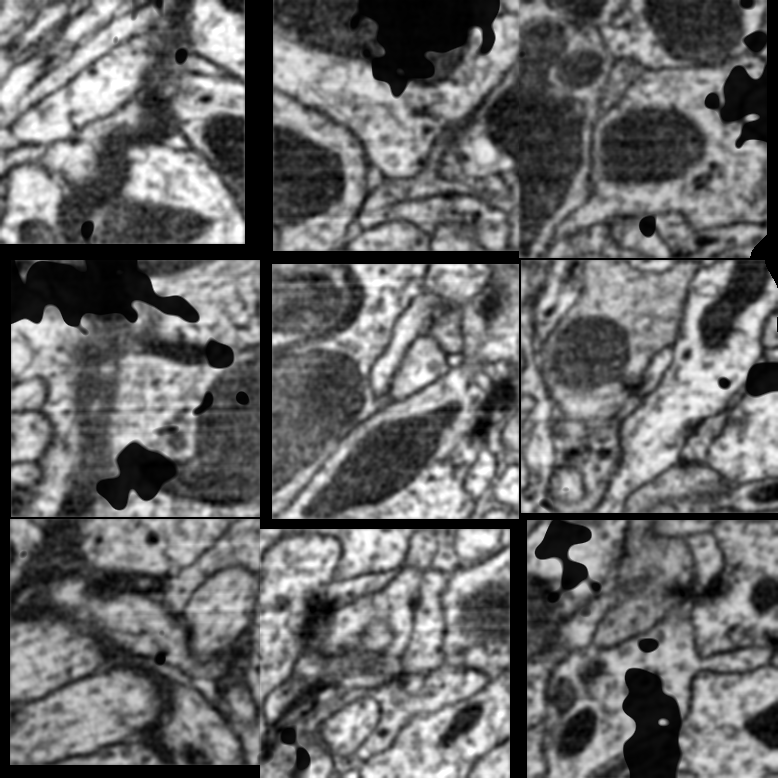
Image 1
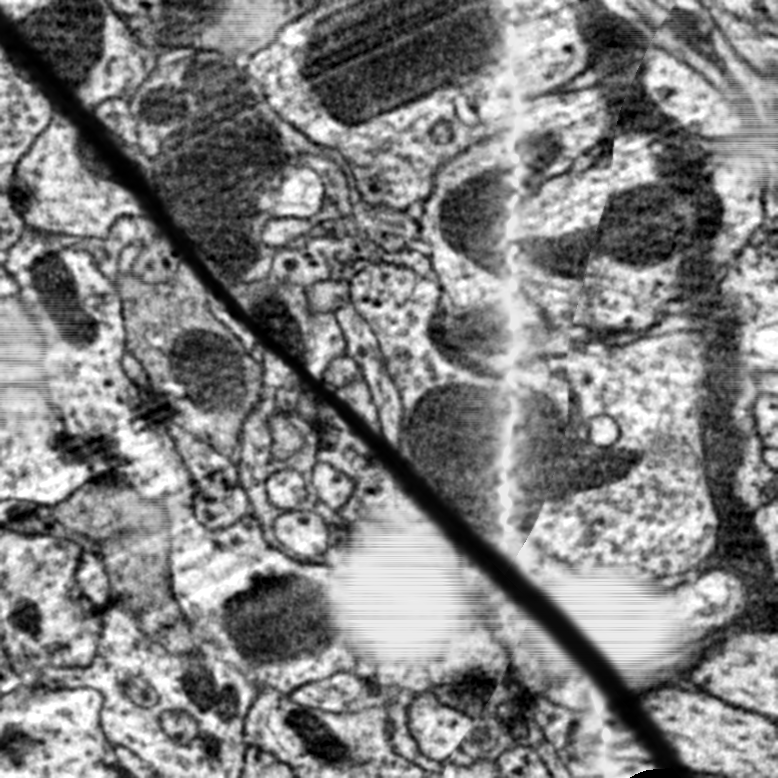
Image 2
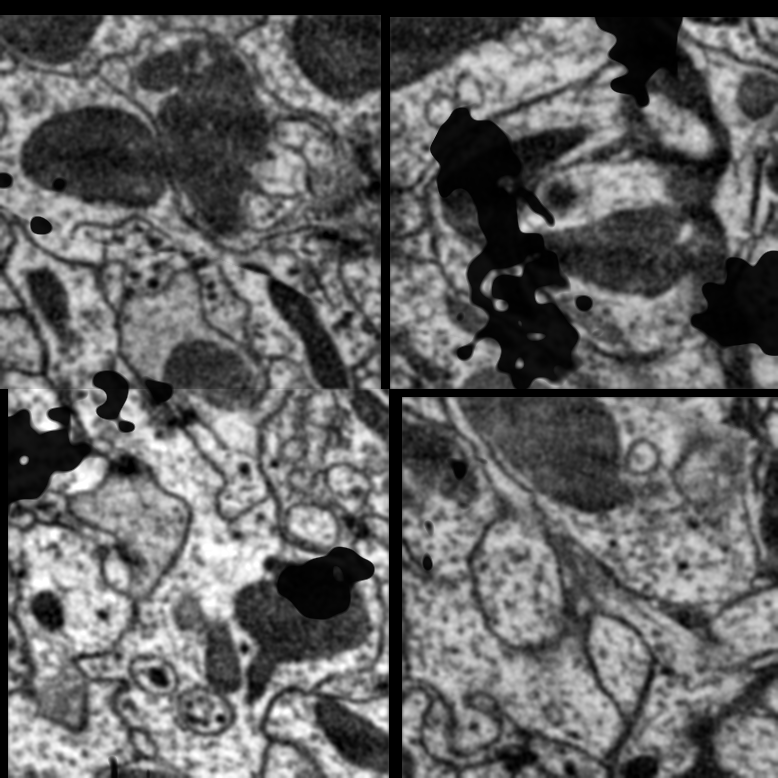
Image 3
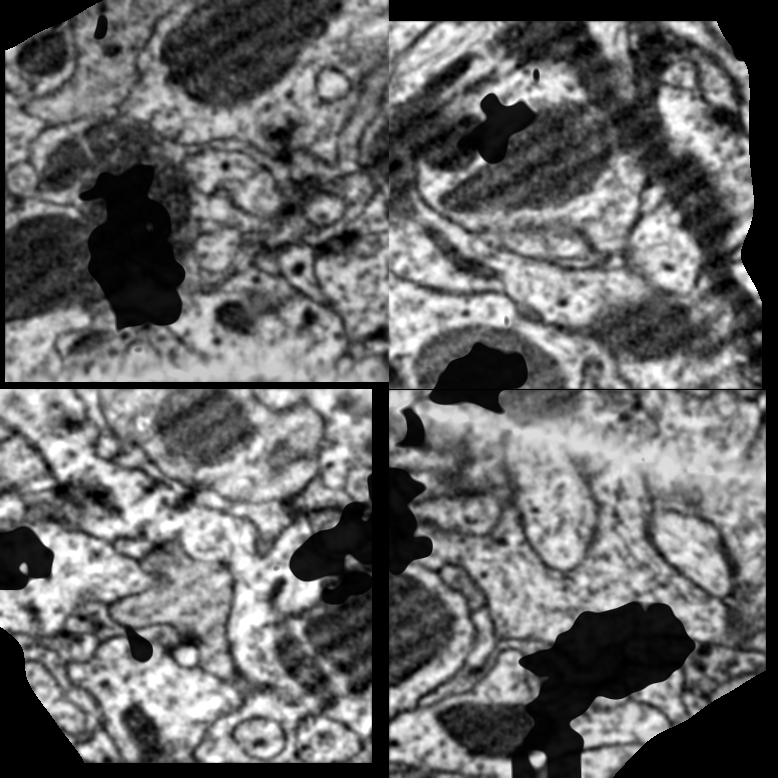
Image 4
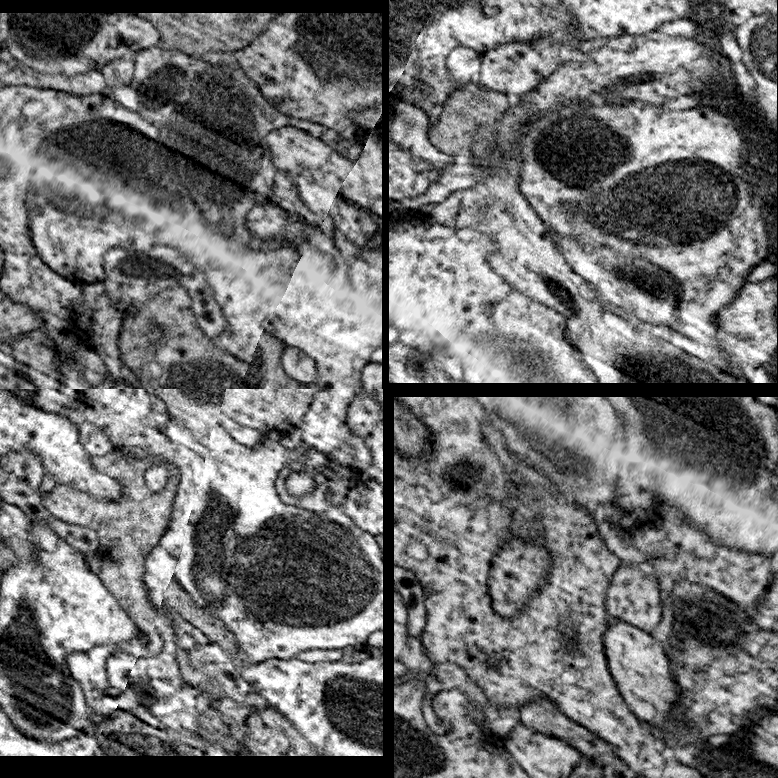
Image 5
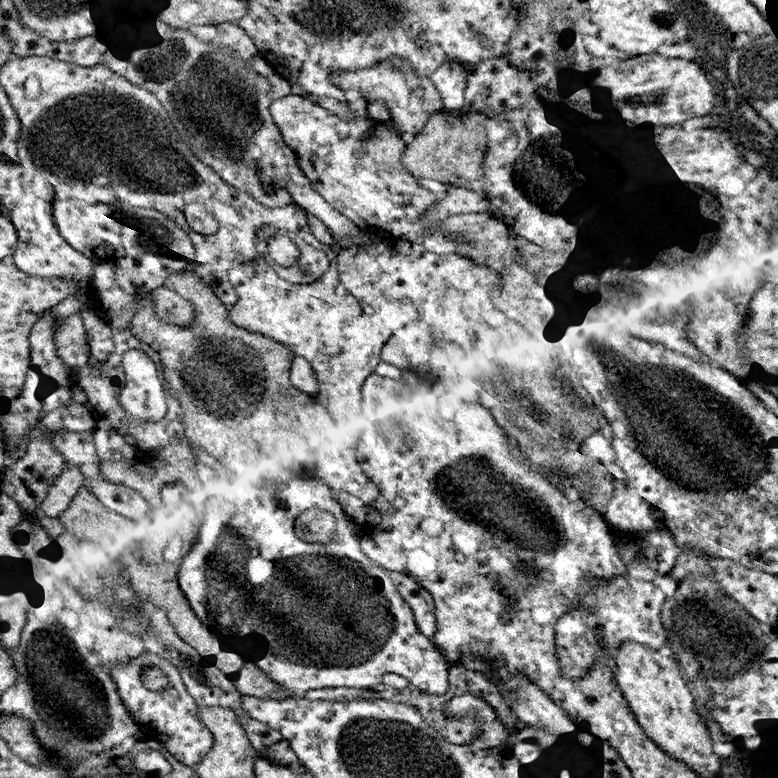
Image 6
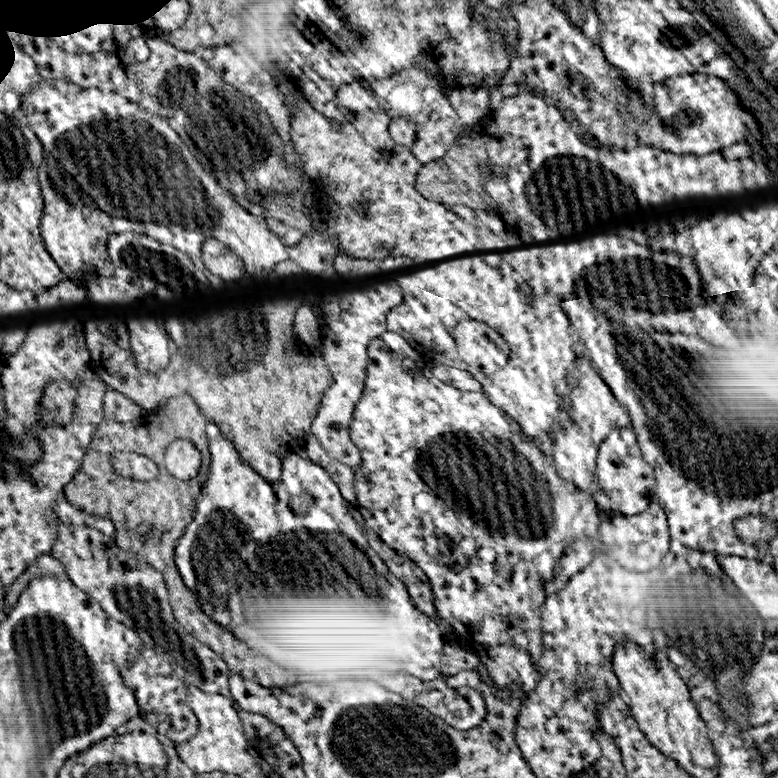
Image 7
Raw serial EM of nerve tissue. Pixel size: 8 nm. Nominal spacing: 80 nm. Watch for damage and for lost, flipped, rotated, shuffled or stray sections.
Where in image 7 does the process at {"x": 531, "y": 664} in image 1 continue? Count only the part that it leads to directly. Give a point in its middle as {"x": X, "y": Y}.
{"x": 360, "y": 744}

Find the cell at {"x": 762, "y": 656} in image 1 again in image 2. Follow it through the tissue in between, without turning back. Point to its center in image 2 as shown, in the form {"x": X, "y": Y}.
{"x": 256, "y": 622}

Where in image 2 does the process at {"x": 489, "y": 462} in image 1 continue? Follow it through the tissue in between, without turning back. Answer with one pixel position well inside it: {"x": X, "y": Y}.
{"x": 336, "y": 489}

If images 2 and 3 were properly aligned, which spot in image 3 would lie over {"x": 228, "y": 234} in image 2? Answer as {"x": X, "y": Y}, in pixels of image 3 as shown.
{"x": 219, "y": 208}

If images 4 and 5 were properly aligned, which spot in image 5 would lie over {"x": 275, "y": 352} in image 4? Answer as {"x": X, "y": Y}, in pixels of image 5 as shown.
{"x": 314, "y": 315}

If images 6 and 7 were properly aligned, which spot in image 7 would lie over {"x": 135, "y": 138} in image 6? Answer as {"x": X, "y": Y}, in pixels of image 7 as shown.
{"x": 149, "y": 166}

